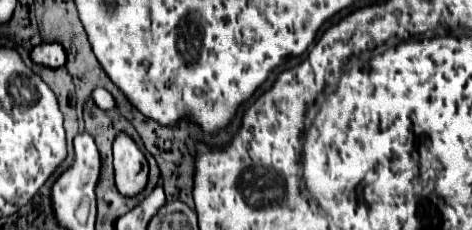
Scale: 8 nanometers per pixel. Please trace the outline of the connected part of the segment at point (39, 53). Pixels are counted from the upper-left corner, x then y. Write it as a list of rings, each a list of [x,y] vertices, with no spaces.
[[[43,42],[31,50],[31,58],[37,64],[45,64],[49,68],[61,68],[65,66],[65,50],[57,46],[57,42]]]

